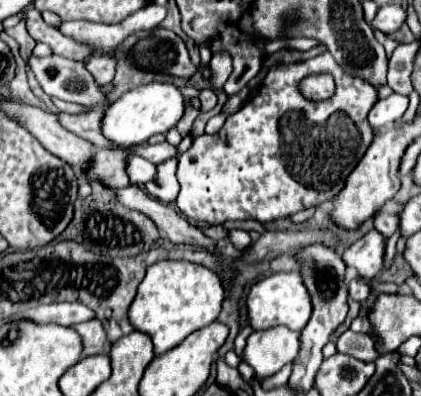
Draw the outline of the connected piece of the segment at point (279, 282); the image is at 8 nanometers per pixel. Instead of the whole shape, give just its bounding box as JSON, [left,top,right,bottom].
[247,272,313,330]

